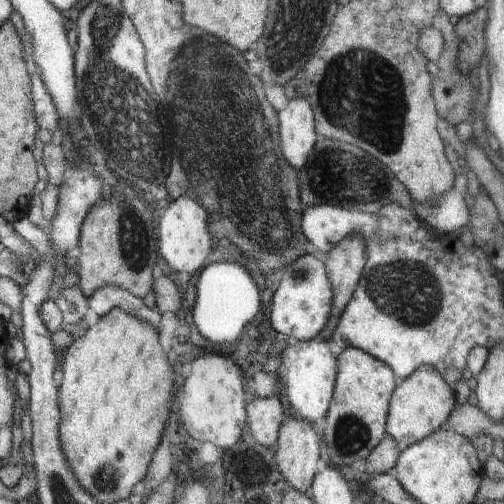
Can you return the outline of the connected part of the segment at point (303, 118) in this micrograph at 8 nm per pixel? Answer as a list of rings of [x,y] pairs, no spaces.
[[[296,96],[277,117],[282,154],[292,168],[300,170],[318,138],[312,106],[304,96]]]

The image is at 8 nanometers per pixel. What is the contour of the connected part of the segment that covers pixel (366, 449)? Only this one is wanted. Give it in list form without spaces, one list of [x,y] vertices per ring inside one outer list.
[[[346,347],[337,357],[338,374],[326,416],[326,442],[336,464],[350,466],[358,458],[366,458],[387,436],[388,403],[398,380],[390,366],[356,347]]]

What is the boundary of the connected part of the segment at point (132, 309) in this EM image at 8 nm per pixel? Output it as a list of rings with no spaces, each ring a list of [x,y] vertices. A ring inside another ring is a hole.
[[[106,284],[98,290],[94,290],[88,298],[89,307],[98,314],[98,316],[104,316],[107,312],[110,312],[112,308],[120,308],[124,310],[126,314],[130,316],[136,316],[138,320],[142,322],[148,322],[150,326],[154,326],[158,332],[162,328],[162,316],[158,308],[149,308],[142,298],[134,296],[132,292],[120,288],[120,286],[112,286],[112,284]]]

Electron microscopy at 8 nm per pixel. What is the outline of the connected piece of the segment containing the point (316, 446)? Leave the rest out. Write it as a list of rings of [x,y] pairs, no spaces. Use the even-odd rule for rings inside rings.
[[[288,412],[279,428],[278,440],[274,448],[276,466],[294,490],[307,493],[311,488],[314,477],[318,473],[316,464],[318,464],[321,453],[320,446],[321,443],[318,442],[318,432],[315,425]]]

